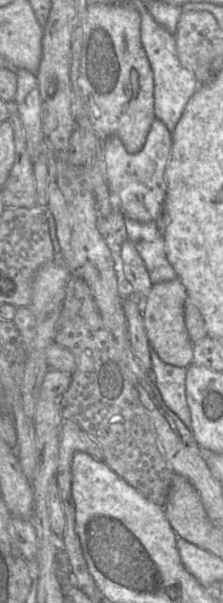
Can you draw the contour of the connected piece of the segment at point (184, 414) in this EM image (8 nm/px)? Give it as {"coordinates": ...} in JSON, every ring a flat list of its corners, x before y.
{"coordinates":[[151,350,150,374,166,406,189,428,191,414,186,399,186,374,188,367,178,367,163,362]]}

